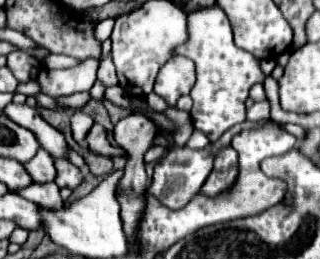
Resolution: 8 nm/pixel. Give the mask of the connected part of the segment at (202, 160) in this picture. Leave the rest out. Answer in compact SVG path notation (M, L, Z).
M186 147L168 149L166 155L154 167L154 177L148 193L168 209L182 209L200 191L210 171L212 171L212 155L208 149L202 151L192 151Z

